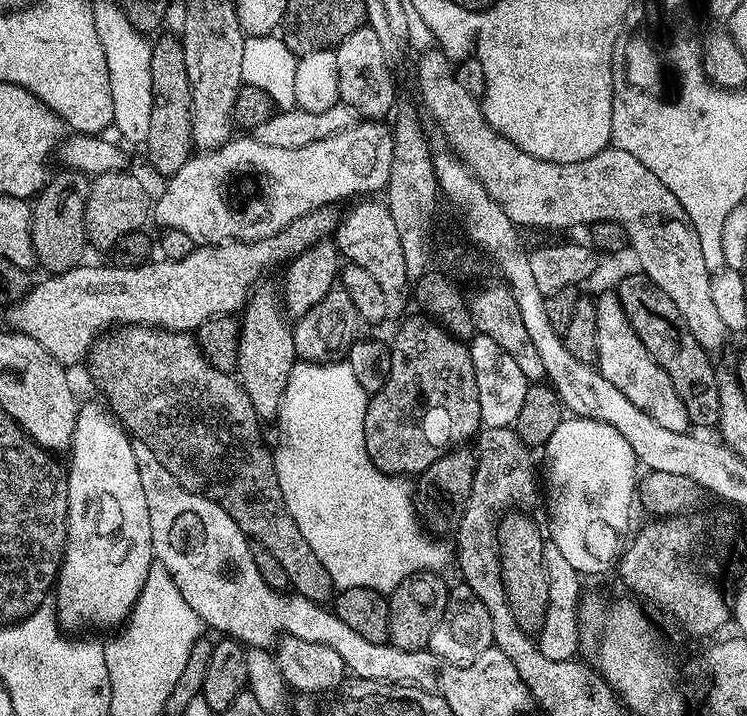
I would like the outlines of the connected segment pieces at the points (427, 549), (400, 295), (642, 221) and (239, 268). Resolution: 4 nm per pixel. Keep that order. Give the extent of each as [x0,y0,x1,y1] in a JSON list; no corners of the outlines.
[[274,362,440,594],[334,198,410,317],[416,46,729,350],[7,216,318,366]]

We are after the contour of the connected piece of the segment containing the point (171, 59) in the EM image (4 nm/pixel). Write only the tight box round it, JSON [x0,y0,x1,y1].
[146,35,194,178]

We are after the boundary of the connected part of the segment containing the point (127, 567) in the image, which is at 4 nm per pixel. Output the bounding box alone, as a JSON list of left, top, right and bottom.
[58,403,154,624]

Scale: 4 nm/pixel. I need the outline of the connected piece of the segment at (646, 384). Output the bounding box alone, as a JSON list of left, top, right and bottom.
[595,290,690,432]

